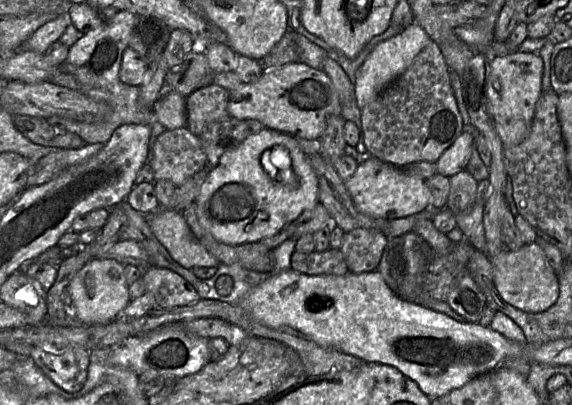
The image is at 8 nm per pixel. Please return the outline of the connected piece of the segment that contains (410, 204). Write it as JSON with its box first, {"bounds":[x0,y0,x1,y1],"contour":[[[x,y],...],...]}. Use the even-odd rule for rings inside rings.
{"bounds":[344,156,432,220],"contour":[[[373,156],[359,161],[355,174],[344,182],[357,209],[374,218],[394,220],[418,214],[432,205],[432,193],[426,180]]]}

